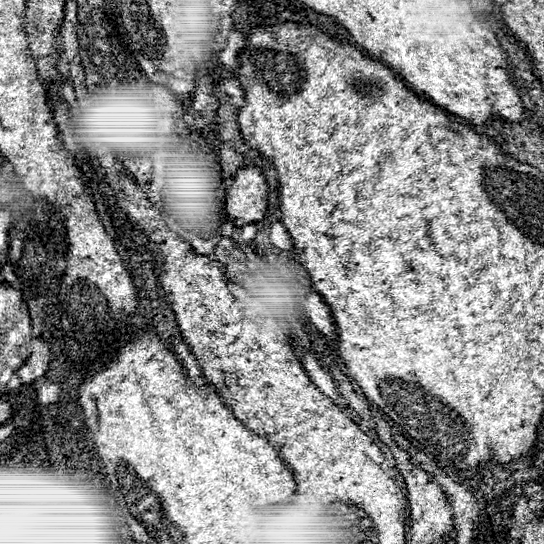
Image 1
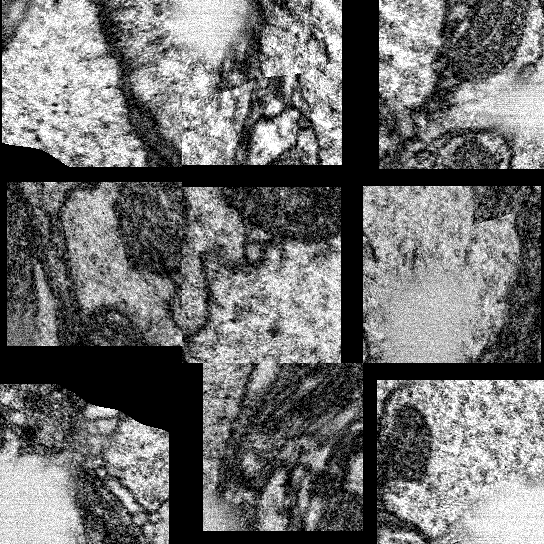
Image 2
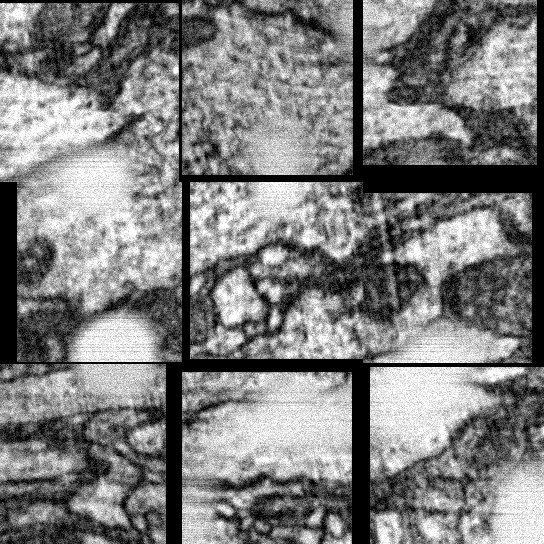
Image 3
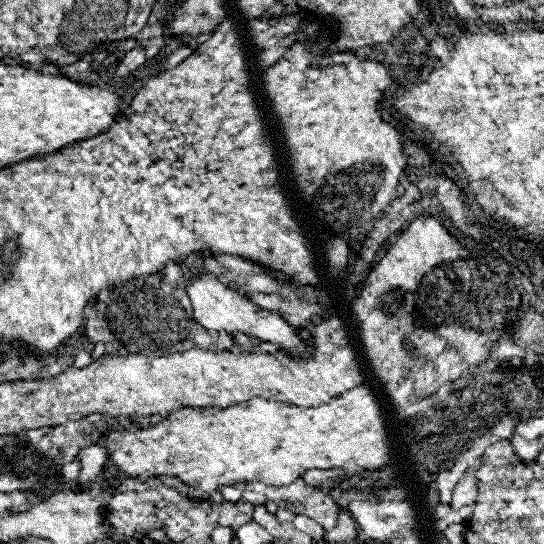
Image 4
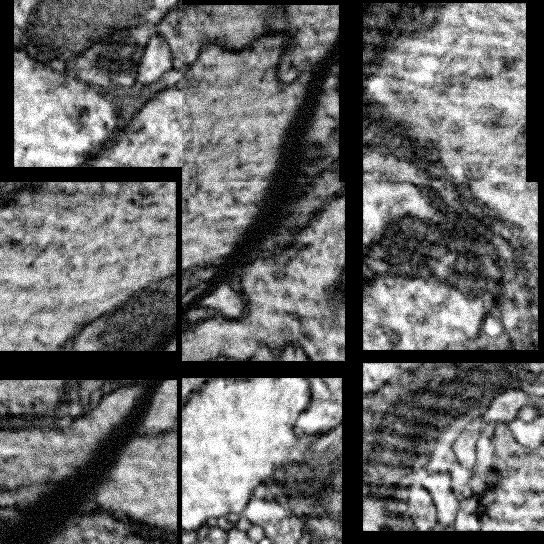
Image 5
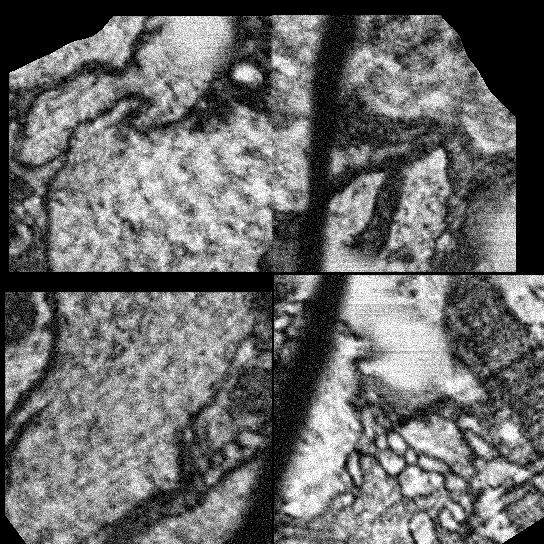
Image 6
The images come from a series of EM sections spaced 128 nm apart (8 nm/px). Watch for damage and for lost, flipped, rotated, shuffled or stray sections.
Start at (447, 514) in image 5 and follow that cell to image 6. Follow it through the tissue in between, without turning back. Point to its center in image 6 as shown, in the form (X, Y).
(520, 301)

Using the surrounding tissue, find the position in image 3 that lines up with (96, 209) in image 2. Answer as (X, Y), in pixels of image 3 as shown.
(503, 238)

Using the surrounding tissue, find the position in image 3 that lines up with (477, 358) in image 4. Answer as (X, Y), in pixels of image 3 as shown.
(491, 355)

